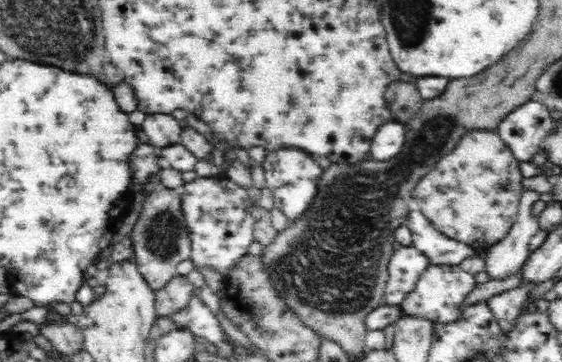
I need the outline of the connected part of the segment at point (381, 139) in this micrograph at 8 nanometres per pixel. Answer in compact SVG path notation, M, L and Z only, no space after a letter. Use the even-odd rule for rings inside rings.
M394 119L382 122L372 135L368 156L371 159L390 159L403 146L407 135L402 123Z

